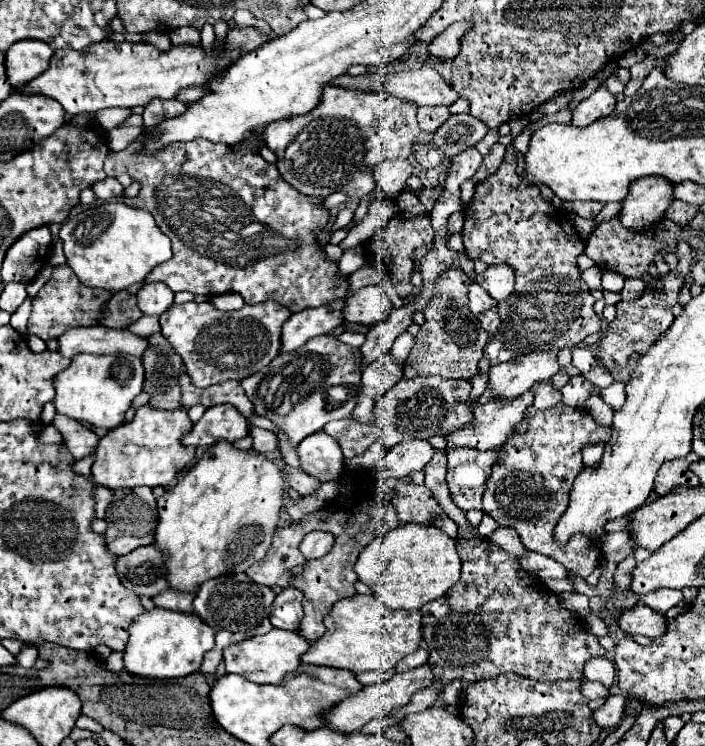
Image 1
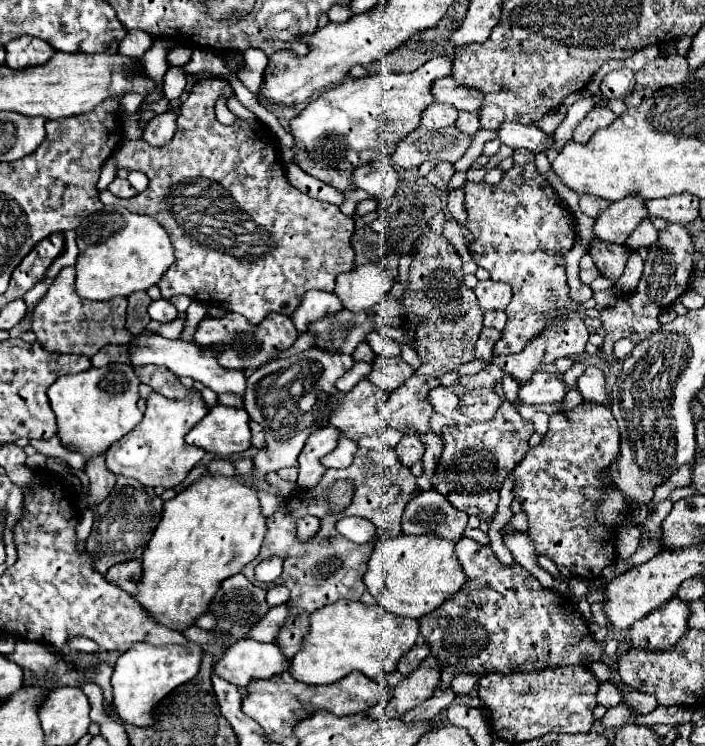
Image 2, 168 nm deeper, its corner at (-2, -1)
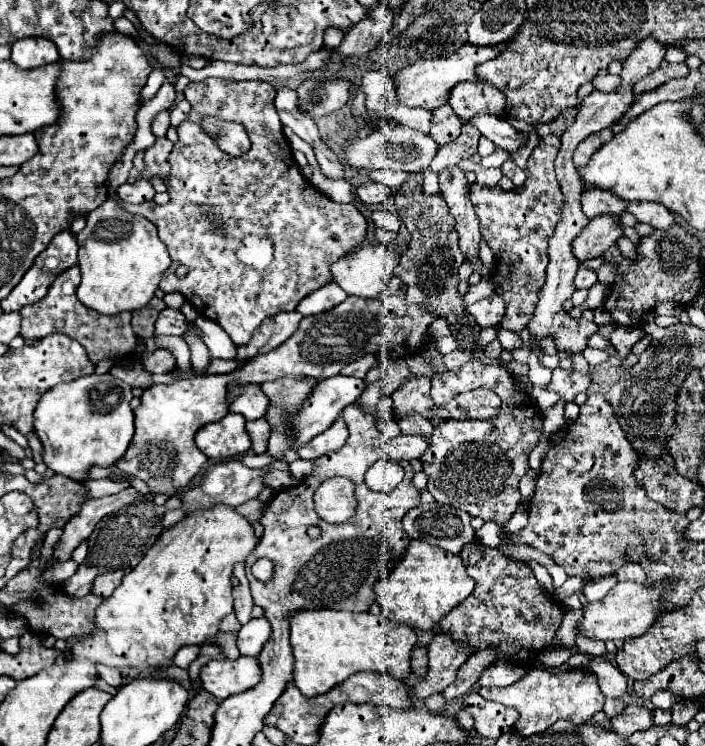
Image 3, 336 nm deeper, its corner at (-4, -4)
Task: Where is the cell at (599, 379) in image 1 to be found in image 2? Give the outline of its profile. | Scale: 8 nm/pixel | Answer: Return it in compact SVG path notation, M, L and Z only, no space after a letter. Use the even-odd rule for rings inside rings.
M574 363L566 373L564 373L564 379L566 379L566 383L570 385L570 387L576 387L576 381L578 381L578 377L584 373L584 369L586 369L586 365L584 363Z

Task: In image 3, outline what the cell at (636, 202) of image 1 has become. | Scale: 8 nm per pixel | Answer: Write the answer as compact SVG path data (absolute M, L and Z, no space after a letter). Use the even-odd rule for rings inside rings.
M600 214L598 218L592 218L582 234L574 240L574 256L578 258L578 262L602 256L622 236L624 232L620 216Z

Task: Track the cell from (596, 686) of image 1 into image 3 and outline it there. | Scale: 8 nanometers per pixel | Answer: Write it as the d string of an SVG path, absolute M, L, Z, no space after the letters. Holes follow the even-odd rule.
M606 698L606 702L604 702L604 712L606 712L606 716L608 718L614 718L614 716L618 716L622 710L624 710L624 700L614 700L614 698Z

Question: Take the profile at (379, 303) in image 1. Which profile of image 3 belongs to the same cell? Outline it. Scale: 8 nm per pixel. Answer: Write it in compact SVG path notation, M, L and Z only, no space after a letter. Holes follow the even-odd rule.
M402 234L394 236L394 240L390 244L370 244L370 246L362 246L360 250L348 254L346 258L340 258L338 262L334 262L332 266L332 276L334 282L350 296L360 296L360 298L378 298L386 284L390 282L390 278L394 276L394 266L398 264L398 258L402 252L406 252L406 238Z

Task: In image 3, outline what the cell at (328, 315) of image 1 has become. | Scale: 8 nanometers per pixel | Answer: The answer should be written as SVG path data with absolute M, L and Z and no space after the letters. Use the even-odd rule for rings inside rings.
M334 282L326 284L324 288L318 288L316 292L308 294L304 300L300 300L300 304L296 306L296 312L300 312L302 316L314 316L314 314L322 314L328 312L330 308L338 306L348 294Z

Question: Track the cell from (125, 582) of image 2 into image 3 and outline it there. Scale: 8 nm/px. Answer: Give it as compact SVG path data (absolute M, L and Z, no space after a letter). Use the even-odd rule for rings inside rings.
M116 570L116 572L108 572L108 574L102 574L94 580L94 588L92 588L92 594L98 594L102 598L108 598L114 588L120 584L124 572L122 570Z

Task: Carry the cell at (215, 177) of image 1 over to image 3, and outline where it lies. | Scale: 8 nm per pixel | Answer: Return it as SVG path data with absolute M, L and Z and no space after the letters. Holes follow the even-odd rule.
M206 78L202 82L190 82L184 96L192 110L178 126L178 142L168 156L170 174L164 184L170 202L162 206L154 200L146 204L130 204L116 195L112 197L122 208L150 220L158 228L160 240L166 244L172 258L172 266L166 270L160 290L166 294L182 294L202 316L218 322L234 344L246 344L264 318L278 312L292 312L304 296L332 282L330 266L362 246L366 218L354 204L338 204L304 180L300 166L294 164L292 148L282 134L282 122L272 106L276 90L268 82ZM206 116L230 118L232 122L242 124L252 142L250 150L240 156L222 152L214 138L200 126L200 120ZM178 266L188 268L184 278L176 276Z

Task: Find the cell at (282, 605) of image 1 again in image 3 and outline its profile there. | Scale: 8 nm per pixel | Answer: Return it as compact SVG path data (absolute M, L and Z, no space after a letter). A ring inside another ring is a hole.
M252 618L238 632L238 648L244 656L258 656L262 646L270 640L272 626L266 618Z

